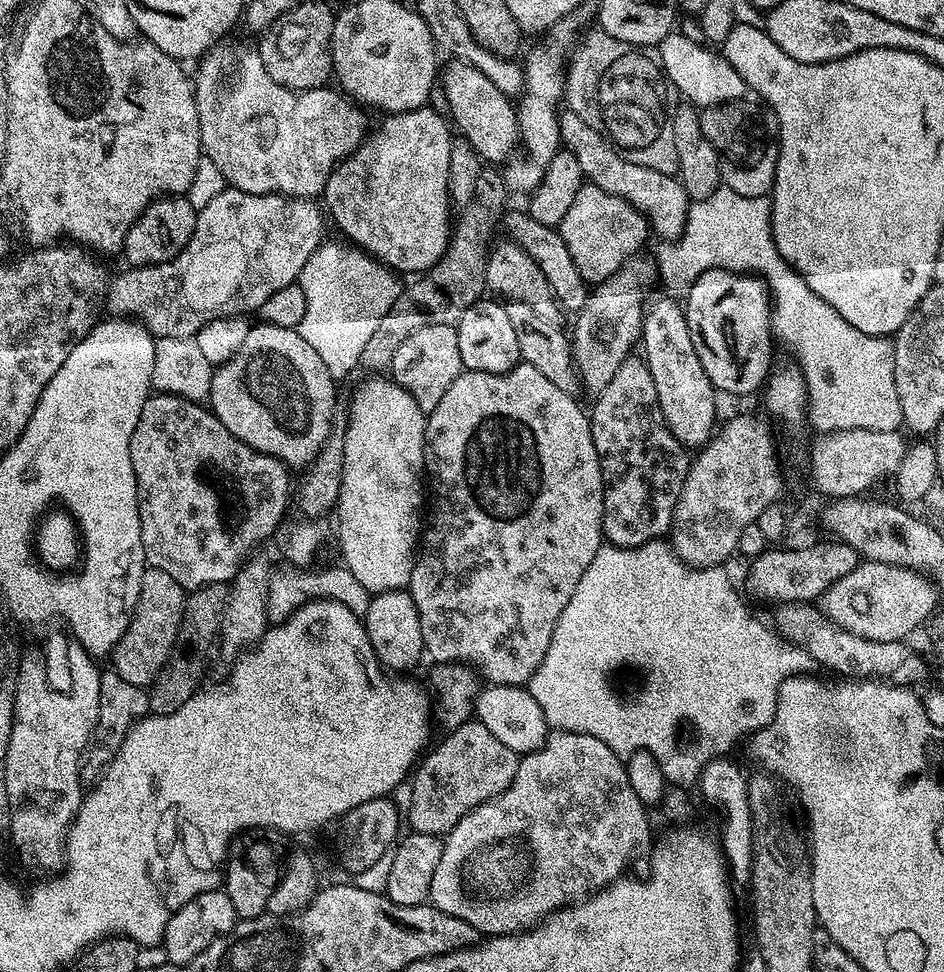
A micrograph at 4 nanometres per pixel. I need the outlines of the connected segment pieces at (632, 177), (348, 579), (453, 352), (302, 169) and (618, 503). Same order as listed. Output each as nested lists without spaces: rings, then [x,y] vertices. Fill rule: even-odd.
[[[567,110],[560,114],[560,138],[563,147],[571,150],[574,158],[578,158],[578,166],[582,166],[587,183],[606,190],[606,194],[630,202],[630,206],[634,206],[644,215],[651,231],[661,236],[661,241],[680,239],[684,233],[690,199],[676,176],[658,174],[658,170],[650,170],[650,166],[638,166],[638,162],[622,158],[622,154],[612,147],[603,132],[586,126],[586,122],[578,118],[578,114]]]
[[[277,563],[270,574],[270,586],[266,586],[266,618],[269,625],[280,624],[293,610],[300,608],[307,600],[337,600],[357,614],[363,614],[368,608],[370,594],[349,568],[299,568],[296,564]]]
[[[431,324],[422,326],[398,346],[398,354],[394,354],[390,369],[391,379],[400,384],[416,399],[418,406],[426,414],[442,402],[442,394],[450,390],[450,382],[465,371],[462,354],[458,354],[458,334],[451,324]]]
[[[252,50],[241,62],[240,73],[237,74],[232,89],[221,100],[220,68],[216,64],[201,70],[200,77],[195,77],[194,87],[200,119],[201,149],[214,160],[218,169],[222,170],[231,187],[250,194],[279,194],[293,198],[319,197],[326,186],[328,175],[340,161],[364,143],[369,131],[363,114],[359,112],[361,109],[347,95],[339,91],[331,92],[331,87],[297,92],[294,96],[296,101],[292,104],[290,90],[274,82],[274,78],[266,74],[266,66],[262,66],[262,58],[256,50]]]
[[[629,358],[614,374],[611,387],[599,393],[597,402],[593,408],[590,408],[590,419],[592,421],[592,437],[594,438],[594,450],[598,454],[598,462],[602,470],[602,478],[604,479],[604,535],[607,543],[615,544],[619,548],[637,548],[647,540],[655,540],[663,537],[665,533],[672,527],[672,515],[676,509],[676,503],[680,497],[682,486],[686,482],[686,474],[688,473],[688,465],[690,463],[689,449],[678,442],[678,438],[674,438],[674,434],[670,430],[670,426],[666,426],[662,410],[658,406],[658,390],[654,390],[654,378],[650,378],[650,370],[643,359]]]

